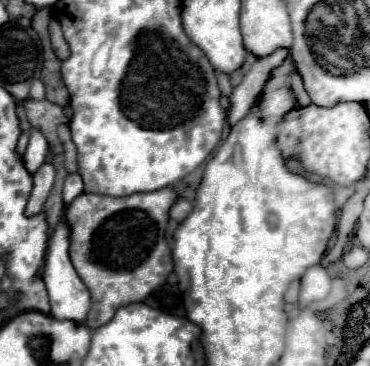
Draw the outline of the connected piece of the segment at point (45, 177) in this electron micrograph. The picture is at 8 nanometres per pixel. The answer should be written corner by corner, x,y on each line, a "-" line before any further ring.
43,164
35,176
33,176
33,190
29,194
29,200
27,200
27,206
25,206
25,214
27,216
35,216
41,212
47,196
49,196
49,190
53,186
53,178
55,178
55,168
51,164

